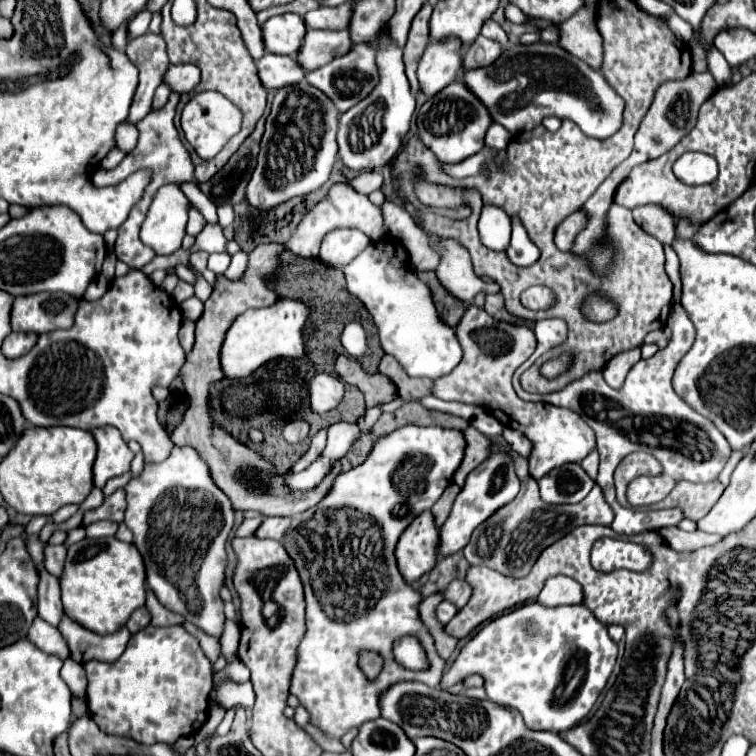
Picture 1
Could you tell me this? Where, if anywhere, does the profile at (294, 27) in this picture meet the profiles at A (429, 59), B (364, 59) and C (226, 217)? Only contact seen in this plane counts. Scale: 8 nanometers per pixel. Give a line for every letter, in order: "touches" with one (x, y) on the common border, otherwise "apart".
A: apart
B: apart
C: apart

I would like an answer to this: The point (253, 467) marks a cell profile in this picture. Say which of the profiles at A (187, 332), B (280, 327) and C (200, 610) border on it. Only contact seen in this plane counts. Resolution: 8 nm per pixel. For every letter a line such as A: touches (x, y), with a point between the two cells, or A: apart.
A: touches (194, 339)
B: touches (230, 326)
C: touches (210, 471)

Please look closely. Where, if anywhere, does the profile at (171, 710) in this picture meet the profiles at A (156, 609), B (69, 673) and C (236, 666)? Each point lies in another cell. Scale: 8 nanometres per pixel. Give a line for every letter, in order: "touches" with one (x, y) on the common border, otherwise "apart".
A: touches (165, 625)
B: touches (87, 682)
C: touches (212, 678)

